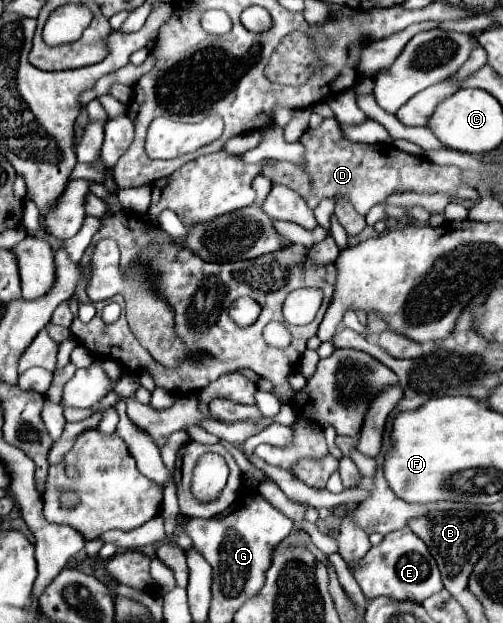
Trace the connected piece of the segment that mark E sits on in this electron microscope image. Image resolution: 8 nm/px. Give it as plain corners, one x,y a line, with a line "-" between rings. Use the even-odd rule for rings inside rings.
400,529
400,531
388,533
384,537
384,541
378,547
372,547
364,555
364,559
356,561
350,567
350,571
368,599
386,595
386,597
392,597
398,601
422,603
426,597
430,597
442,589
440,571
438,571
434,557
430,555
424,541
420,537
416,537
410,529

